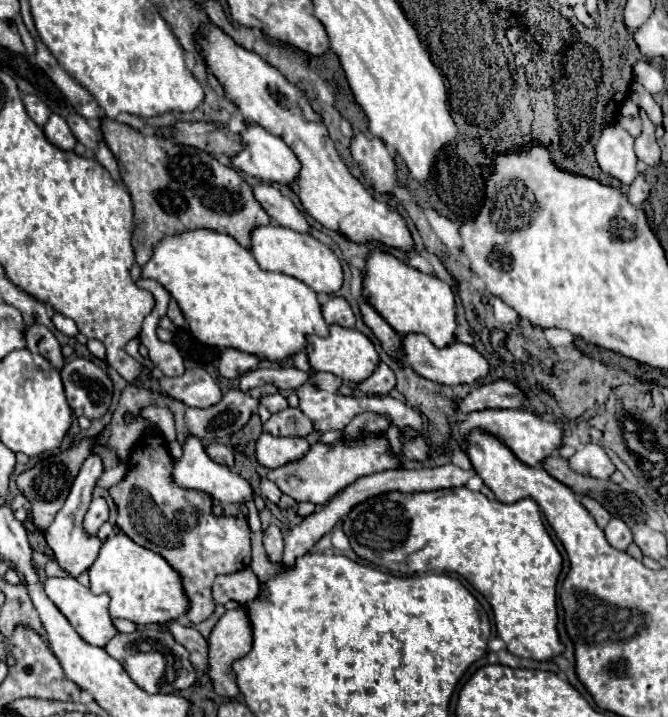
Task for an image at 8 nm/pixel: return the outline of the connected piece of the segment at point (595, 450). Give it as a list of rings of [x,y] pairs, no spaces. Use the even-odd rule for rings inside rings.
[[[584,444],[584,448],[576,450],[574,456],[568,458],[568,464],[574,472],[580,472],[584,476],[592,476],[592,478],[610,478],[610,474],[616,470],[614,464],[610,462],[610,458],[606,456],[604,448],[598,444]]]

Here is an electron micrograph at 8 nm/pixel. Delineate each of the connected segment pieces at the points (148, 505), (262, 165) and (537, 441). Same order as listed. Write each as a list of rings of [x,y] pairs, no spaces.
[[[144,436],[130,456],[126,478],[110,488],[118,506],[118,528],[136,544],[164,556],[180,572],[184,594],[188,596],[188,622],[206,620],[216,604],[212,600],[212,582],[218,574],[232,574],[250,564],[250,526],[246,518],[222,518],[212,514],[212,498],[204,492],[184,490],[172,482],[172,456],[166,440]]]
[[[246,124],[246,128],[240,132],[240,144],[242,144],[242,152],[232,156],[230,160],[242,172],[246,172],[262,182],[278,182],[284,186],[294,184],[296,174],[300,172],[300,162],[294,156],[294,152],[284,144],[284,140],[280,140],[278,136],[272,136],[270,132],[266,132],[258,124]]]
[[[484,410],[484,412],[470,412],[468,418],[458,424],[462,446],[468,446],[466,438],[476,428],[482,430],[482,432],[488,432],[488,434],[492,434],[496,438],[500,438],[514,452],[514,456],[520,462],[524,462],[526,466],[532,466],[532,468],[540,468],[542,460],[546,456],[554,454],[560,448],[560,444],[562,444],[562,430],[560,430],[560,426],[556,426],[554,422],[546,422],[546,420],[542,420],[536,414],[526,412],[526,410]]]

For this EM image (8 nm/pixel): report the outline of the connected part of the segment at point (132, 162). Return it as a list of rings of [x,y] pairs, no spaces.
[[[100,118],[100,126],[106,146],[118,158],[122,184],[134,204],[132,248],[140,266],[150,260],[154,244],[164,236],[210,228],[224,232],[240,246],[250,248],[250,232],[270,222],[264,208],[260,208],[252,196],[252,188],[234,168],[220,164],[208,152],[176,144],[168,138],[158,138],[156,134],[144,134],[108,118]]]

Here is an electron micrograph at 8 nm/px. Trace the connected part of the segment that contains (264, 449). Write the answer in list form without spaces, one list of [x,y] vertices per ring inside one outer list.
[[[262,432],[256,440],[256,460],[264,468],[278,468],[302,458],[308,448],[310,444],[306,438],[272,436],[268,432]]]

